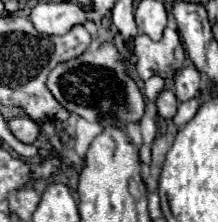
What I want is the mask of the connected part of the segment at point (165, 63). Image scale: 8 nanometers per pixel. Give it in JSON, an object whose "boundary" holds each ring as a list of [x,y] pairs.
{"boundary":[[[166,29],[160,41],[148,39],[148,35],[136,35],[134,39],[134,53],[136,53],[136,73],[142,81],[150,79],[152,75],[160,75],[172,69],[176,57],[174,51],[181,45],[178,31]]]}

